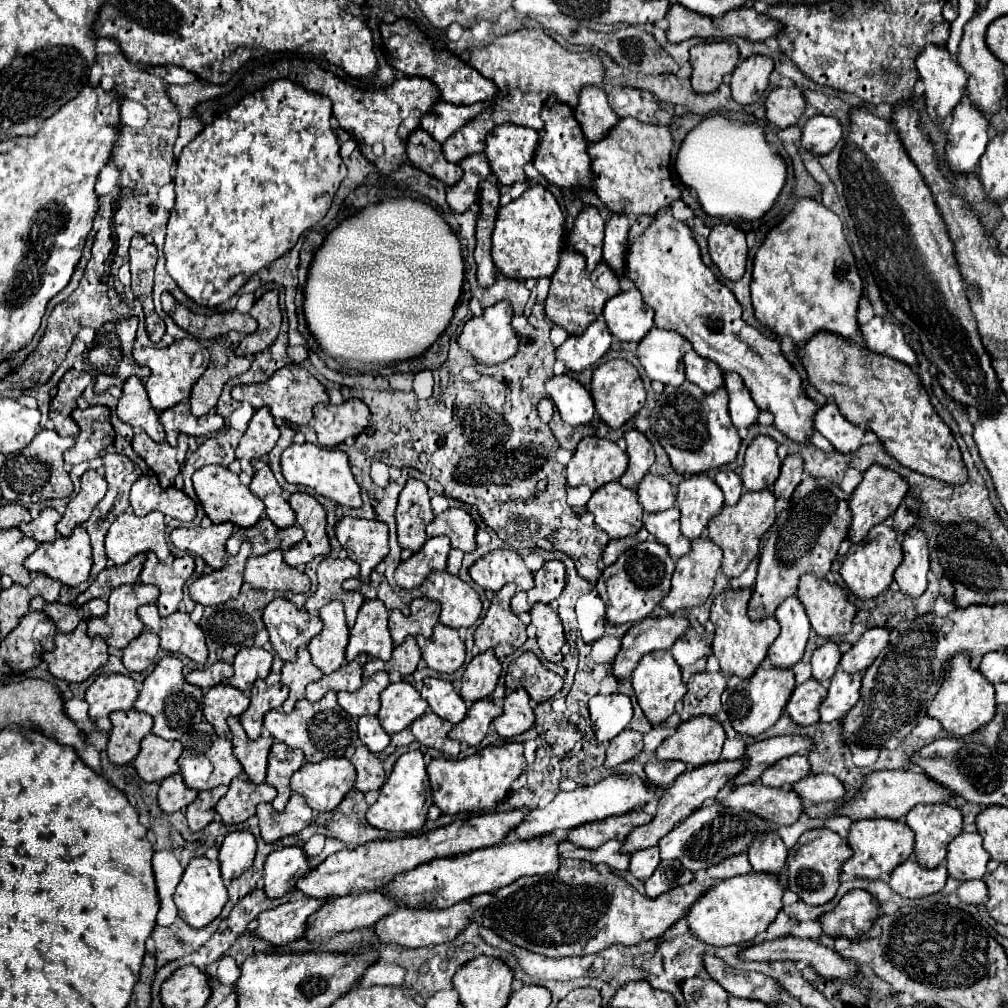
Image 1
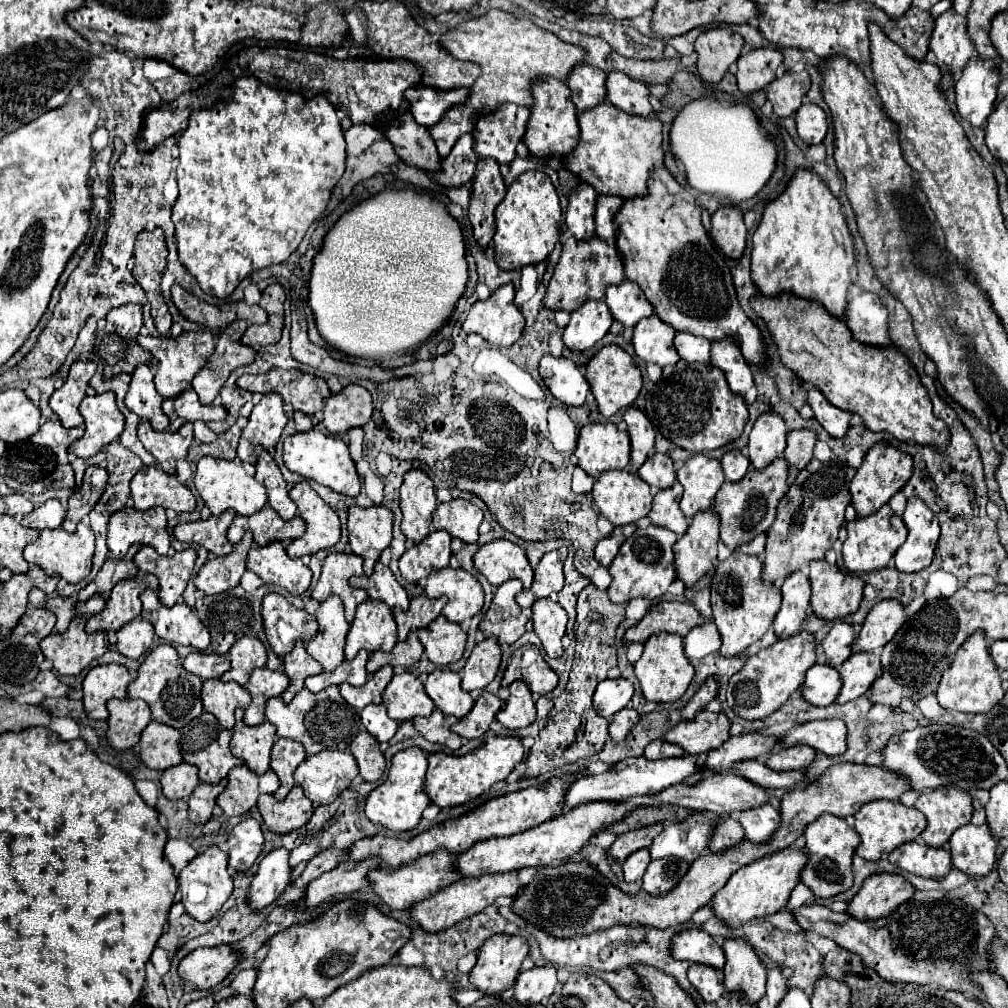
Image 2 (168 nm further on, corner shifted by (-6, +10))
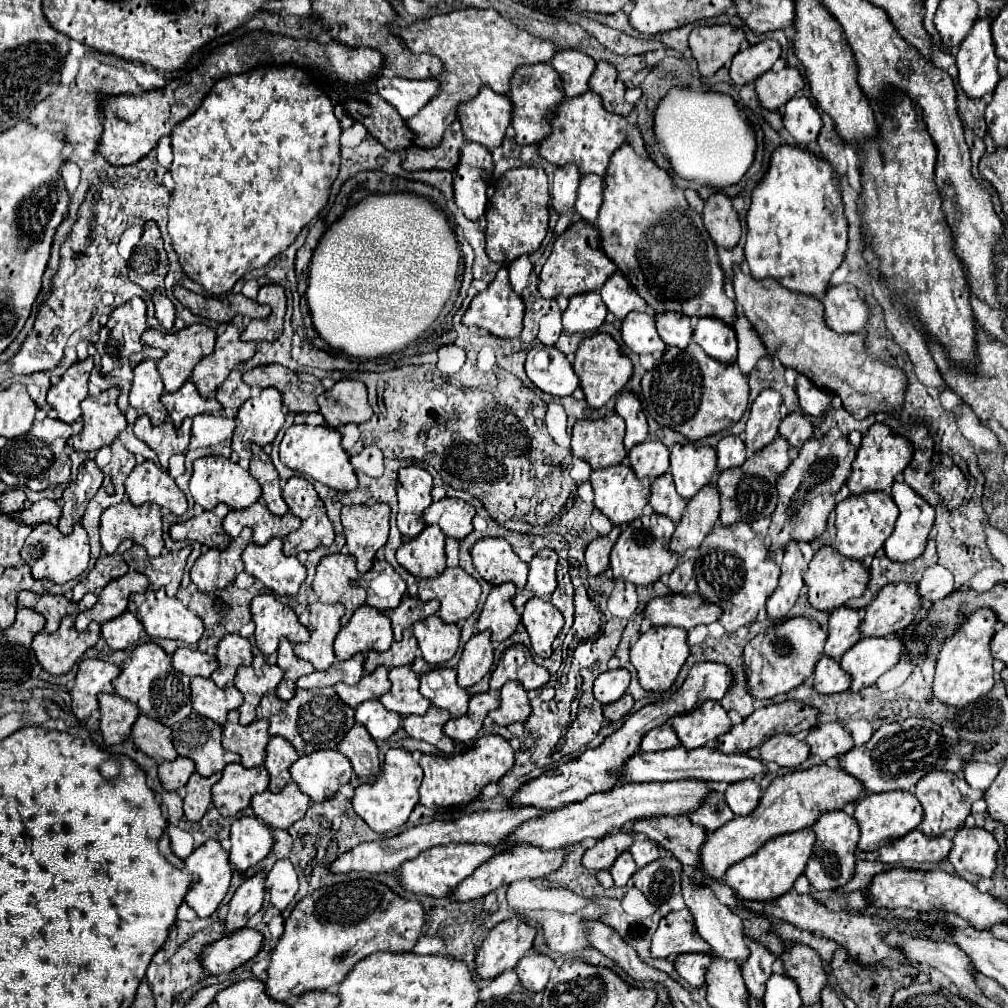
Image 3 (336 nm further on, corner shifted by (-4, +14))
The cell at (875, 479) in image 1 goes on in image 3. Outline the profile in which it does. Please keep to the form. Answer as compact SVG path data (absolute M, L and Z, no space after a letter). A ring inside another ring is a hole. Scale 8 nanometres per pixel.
M873 424L867 436L863 436L861 448L857 450L857 458L853 462L853 472L847 480L847 488L851 490L851 494L883 492L893 486L895 476L909 466L911 458L913 458L913 448L905 438L895 436L893 430L889 430L889 426L885 424Z

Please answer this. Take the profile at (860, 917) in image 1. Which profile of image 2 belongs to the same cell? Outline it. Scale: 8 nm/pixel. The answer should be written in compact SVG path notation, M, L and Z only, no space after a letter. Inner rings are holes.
M873 874L869 876L859 894L849 902L847 914L859 920L875 920L893 914L901 902L907 902L915 894L915 886L899 874Z

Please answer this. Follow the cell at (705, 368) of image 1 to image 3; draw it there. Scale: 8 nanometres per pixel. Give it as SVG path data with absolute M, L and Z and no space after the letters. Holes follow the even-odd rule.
M657 314L657 326L659 326L659 336L663 342L669 346L675 346L679 350L685 350L693 338L693 326L691 318L685 314Z

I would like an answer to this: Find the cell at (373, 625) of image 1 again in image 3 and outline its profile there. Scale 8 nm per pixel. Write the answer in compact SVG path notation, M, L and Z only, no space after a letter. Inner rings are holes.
M367 604L359 606L349 624L343 626L335 640L337 660L347 660L357 652L385 652L393 642L393 628L387 616Z

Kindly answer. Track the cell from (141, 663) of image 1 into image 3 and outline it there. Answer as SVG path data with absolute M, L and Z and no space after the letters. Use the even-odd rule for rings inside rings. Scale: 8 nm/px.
M131 612L121 614L101 626L103 638L111 650L127 650L135 646L143 634L143 624Z

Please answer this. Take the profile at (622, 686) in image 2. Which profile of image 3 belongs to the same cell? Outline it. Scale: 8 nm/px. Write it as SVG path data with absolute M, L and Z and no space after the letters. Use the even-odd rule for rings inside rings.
M617 668L617 670L607 670L603 674L599 674L599 678L593 684L593 696L597 702L601 702L601 706L613 704L615 700L619 700L627 686L629 686L631 674L625 668Z

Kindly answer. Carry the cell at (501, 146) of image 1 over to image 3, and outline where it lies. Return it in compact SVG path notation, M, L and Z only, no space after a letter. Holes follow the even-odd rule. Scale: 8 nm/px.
M481 88L473 100L459 104L457 118L469 142L495 150L511 126L511 100L491 92L491 88Z

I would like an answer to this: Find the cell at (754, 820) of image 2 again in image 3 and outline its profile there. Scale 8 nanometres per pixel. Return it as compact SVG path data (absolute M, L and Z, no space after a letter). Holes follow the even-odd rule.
M747 780L747 782L729 784L725 790L725 800L729 808L735 812L735 816L749 816L759 806L761 794L763 794L761 786L753 780Z

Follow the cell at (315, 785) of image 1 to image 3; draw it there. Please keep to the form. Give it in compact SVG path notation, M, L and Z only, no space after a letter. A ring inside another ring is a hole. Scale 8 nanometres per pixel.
M315 750L301 756L289 772L303 794L313 802L325 802L351 780L353 768L349 758L337 750Z

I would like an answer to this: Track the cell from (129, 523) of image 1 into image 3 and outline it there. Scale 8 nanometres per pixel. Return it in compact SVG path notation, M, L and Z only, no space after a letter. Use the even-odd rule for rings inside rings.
M121 502L107 508L101 514L103 550L107 554L115 552L125 538L131 538L135 544L143 546L149 556L159 556L163 550L159 504L133 506L131 502Z

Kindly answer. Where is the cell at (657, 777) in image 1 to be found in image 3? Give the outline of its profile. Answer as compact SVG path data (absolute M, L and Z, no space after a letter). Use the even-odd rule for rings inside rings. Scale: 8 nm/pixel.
M663 724L659 728L653 728L651 732L645 734L639 750L641 752L659 752L659 750L669 750L669 748L675 748L675 746L681 746L677 734L673 732L671 724Z

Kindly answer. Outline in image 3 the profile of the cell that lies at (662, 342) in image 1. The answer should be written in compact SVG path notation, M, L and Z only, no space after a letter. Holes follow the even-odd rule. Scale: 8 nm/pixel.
M631 312L623 320L621 336L627 348L631 348L637 354L653 354L653 352L665 352L669 346L661 340L655 316L647 312Z

